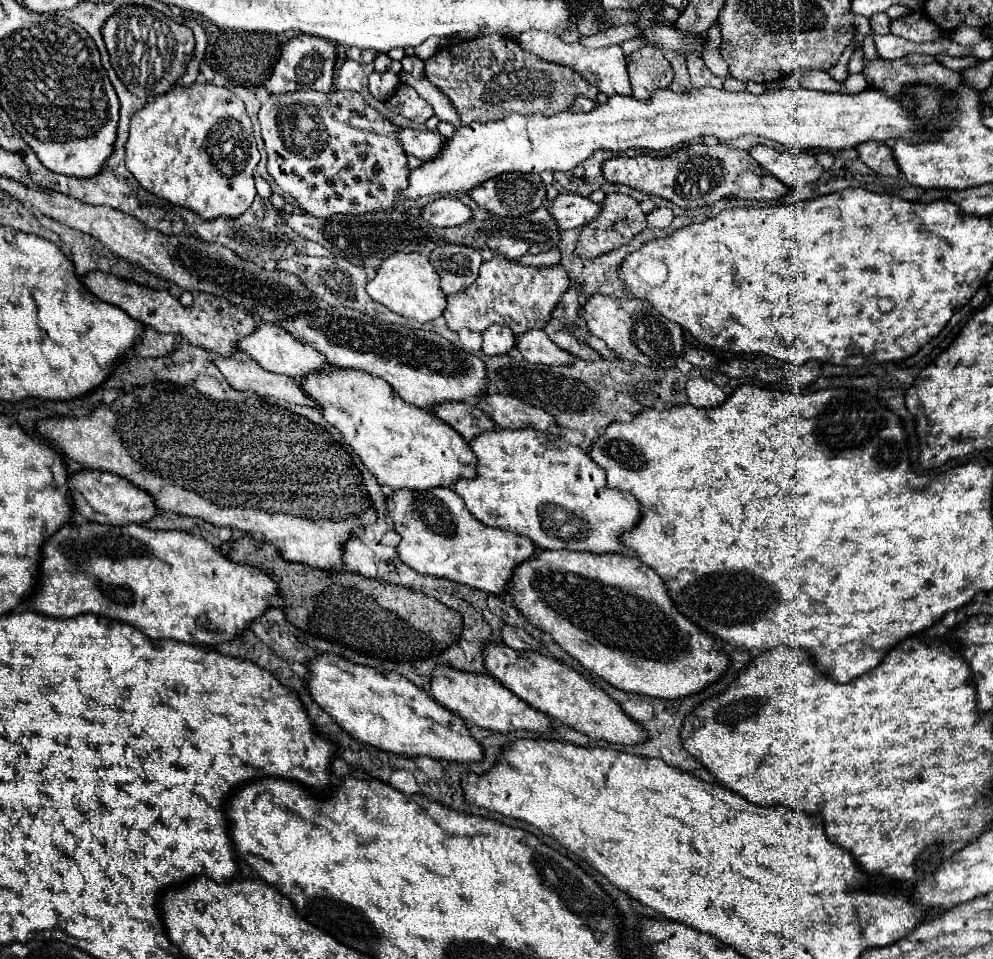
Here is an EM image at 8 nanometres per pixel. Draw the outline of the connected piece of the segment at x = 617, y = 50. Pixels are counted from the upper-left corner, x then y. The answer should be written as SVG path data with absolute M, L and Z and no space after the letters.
M528 31L528 35L520 37L520 47L528 49L530 53L546 59L546 61L554 61L566 67L572 67L574 71L578 71L588 83L592 83L594 87L598 87L598 91L612 95L612 93L620 93L620 95L632 95L630 89L630 81L628 81L628 71L626 71L626 59L622 53L620 45L612 45L612 47L604 47L604 49L586 49L580 43L564 43L560 39L556 39L556 35L544 35L544 31Z

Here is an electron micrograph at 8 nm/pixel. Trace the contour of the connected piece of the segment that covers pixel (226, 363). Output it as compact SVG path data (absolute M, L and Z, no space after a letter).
M236 353L232 357L216 357L216 367L238 391L252 391L258 397L274 399L278 403L316 407L316 401L310 395L304 395L298 379L264 371L250 355Z

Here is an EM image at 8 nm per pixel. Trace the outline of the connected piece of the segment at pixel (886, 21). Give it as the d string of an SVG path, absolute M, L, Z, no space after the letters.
M876 13L870 17L870 27L872 27L872 33L886 35L890 33L890 17L886 13Z

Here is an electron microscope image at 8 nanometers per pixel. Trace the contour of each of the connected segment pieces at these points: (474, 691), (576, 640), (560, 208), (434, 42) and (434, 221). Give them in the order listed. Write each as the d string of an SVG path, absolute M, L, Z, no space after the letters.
M438 665L432 677L430 695L454 715L460 715L466 723L478 725L482 729L508 733L516 729L536 731L536 733L548 733L554 729L554 719L548 715L532 709L528 703L518 699L510 689L506 689L498 679L492 675L476 675L476 673L460 673L456 669L448 669L448 665Z
M568 549L538 551L536 559L528 559L516 569L510 595L532 625L550 633L566 653L622 691L680 699L716 683L730 667L730 657L716 649L716 639L676 611L660 575L630 555L592 555Z
M560 193L556 199L548 201L546 207L560 229L582 227L600 213L600 203L592 203L590 199L574 193Z
M426 39L420 47L416 47L416 55L422 61L426 61L426 59L430 59L438 51L438 45L440 45L440 39Z
M440 197L422 207L422 217L432 227L454 227L470 221L472 209L456 197Z

